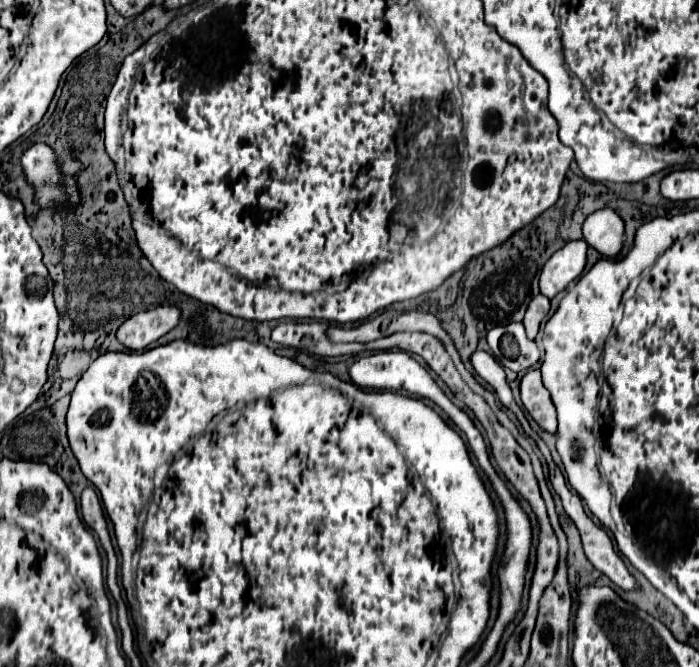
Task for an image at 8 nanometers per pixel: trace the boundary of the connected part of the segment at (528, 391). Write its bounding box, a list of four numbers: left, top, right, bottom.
[519,368,557,434]

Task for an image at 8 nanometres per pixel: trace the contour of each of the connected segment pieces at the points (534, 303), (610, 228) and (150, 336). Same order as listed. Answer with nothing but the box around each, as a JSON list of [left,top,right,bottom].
[[523,294,549,338],[583,208,623,258],[117,306,177,350]]

